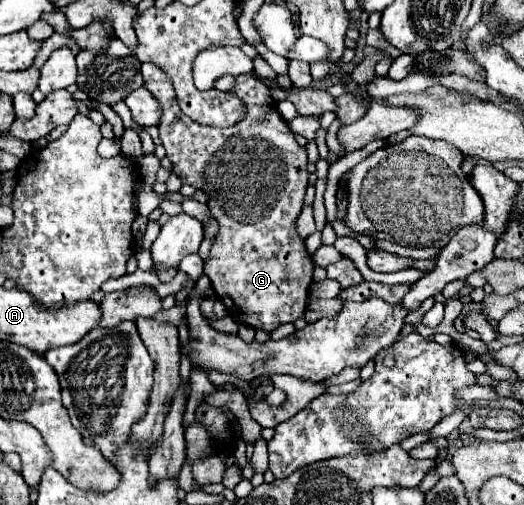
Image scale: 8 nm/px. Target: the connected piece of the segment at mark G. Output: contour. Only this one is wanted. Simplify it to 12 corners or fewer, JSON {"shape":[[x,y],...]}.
{"shape":[[238,75],[234,127],[160,101],[172,173],[220,225],[204,273],[228,315],[304,317],[314,263],[296,233],[306,149],[270,87]]}

